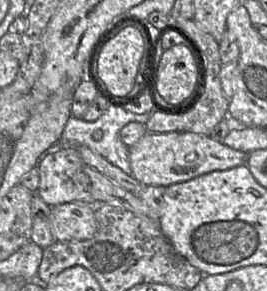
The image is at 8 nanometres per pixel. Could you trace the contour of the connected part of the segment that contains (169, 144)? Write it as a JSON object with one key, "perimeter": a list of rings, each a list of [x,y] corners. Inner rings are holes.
{"perimeter":[[[147,132],[138,142],[128,147],[132,176],[147,186],[166,187],[185,182],[213,171],[228,170],[246,163],[248,153],[226,146],[216,137],[189,132],[151,133]]]}

